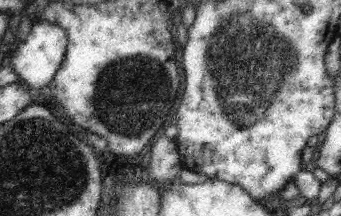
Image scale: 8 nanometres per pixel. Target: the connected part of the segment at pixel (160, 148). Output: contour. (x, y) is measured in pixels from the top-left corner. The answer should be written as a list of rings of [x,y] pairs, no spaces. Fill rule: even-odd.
[[[162,135],[155,139],[151,149],[149,173],[152,183],[157,181],[167,186],[177,181],[183,167],[176,142]]]

